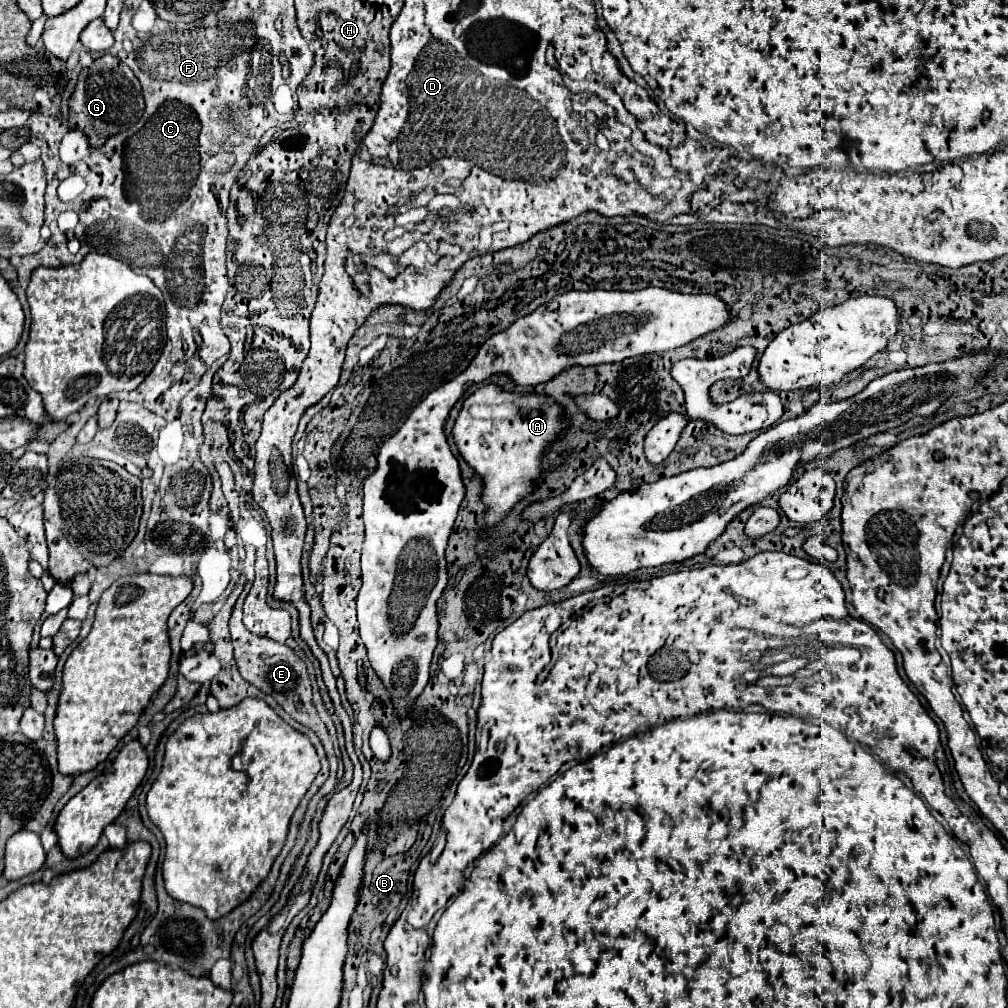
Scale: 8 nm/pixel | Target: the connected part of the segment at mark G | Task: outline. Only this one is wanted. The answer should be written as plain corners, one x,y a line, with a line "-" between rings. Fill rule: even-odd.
104,54
96,58
88,68
82,68
78,76
78,84
70,94
70,116
68,126
72,130
80,130
86,134
90,148
100,148
110,136
128,130
136,124
144,112
142,86
134,72
116,56

